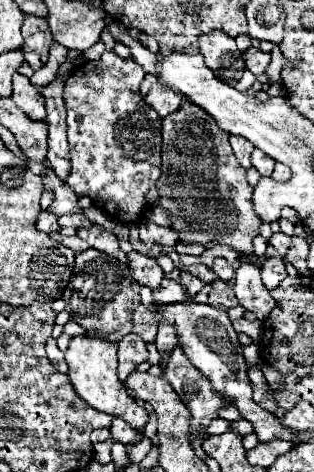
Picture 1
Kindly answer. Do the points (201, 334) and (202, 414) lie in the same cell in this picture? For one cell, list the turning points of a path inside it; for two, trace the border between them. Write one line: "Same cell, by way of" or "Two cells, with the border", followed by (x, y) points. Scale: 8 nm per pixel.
Two cells, with the border (182, 347), (185, 355), (196, 367), (196, 370), (199, 370), (200, 374), (204, 375), (204, 378), (211, 381), (216, 394), (219, 394), (222, 398)

